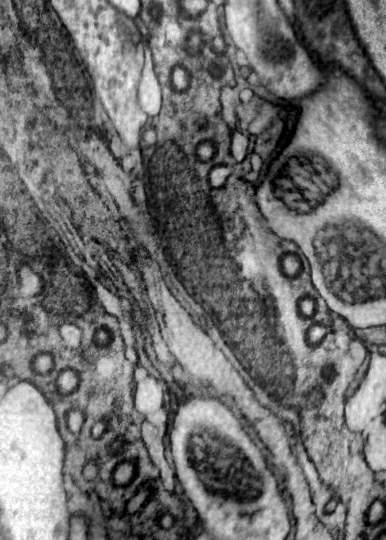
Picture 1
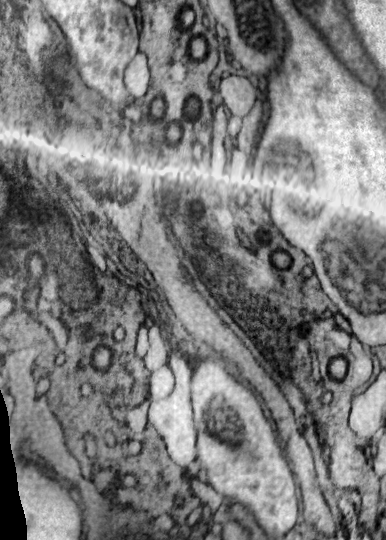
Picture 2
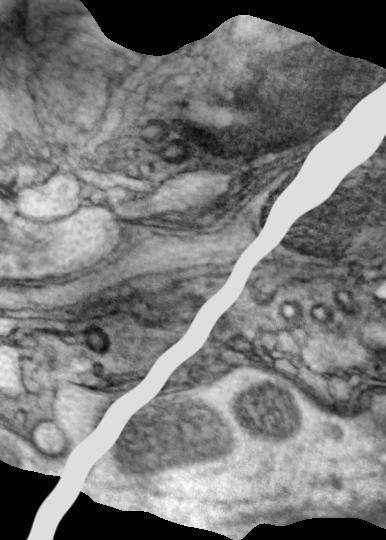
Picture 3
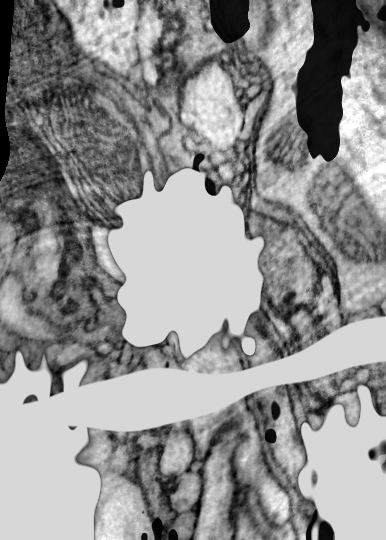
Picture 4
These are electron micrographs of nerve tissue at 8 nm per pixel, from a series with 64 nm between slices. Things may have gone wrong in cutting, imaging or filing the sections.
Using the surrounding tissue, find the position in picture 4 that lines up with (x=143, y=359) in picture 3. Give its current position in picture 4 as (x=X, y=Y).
(x=286, y=257)

